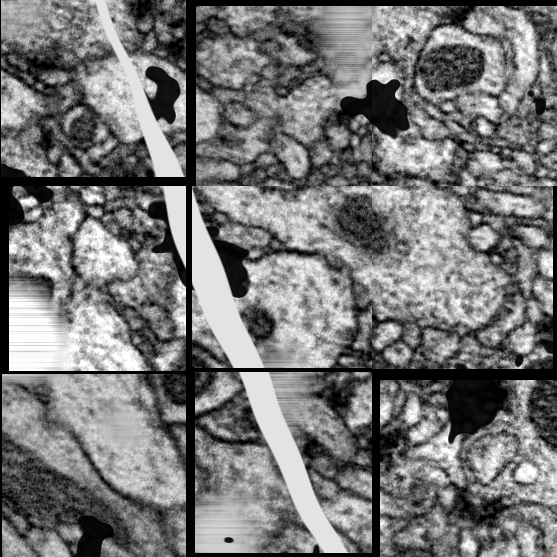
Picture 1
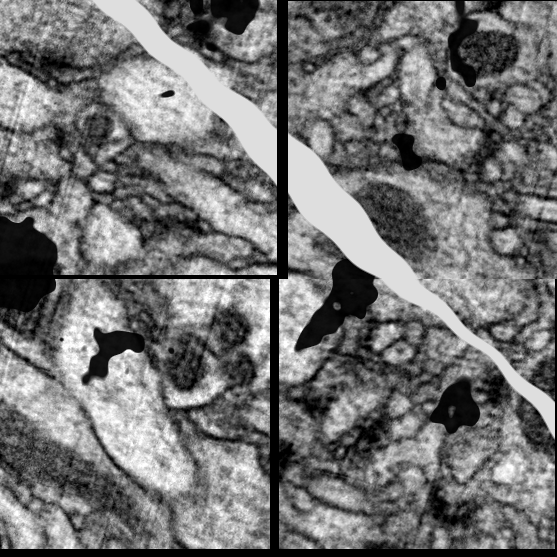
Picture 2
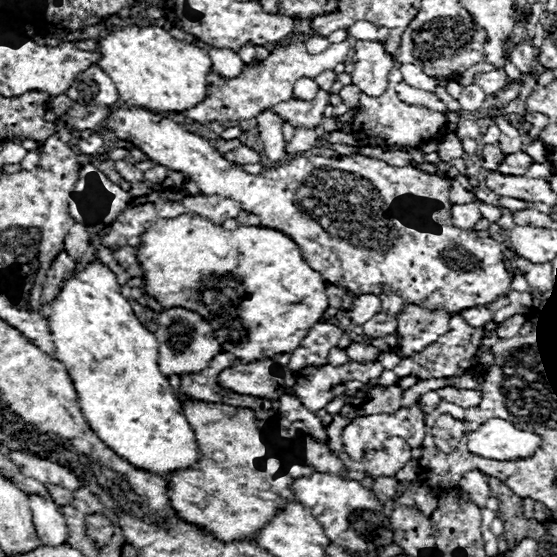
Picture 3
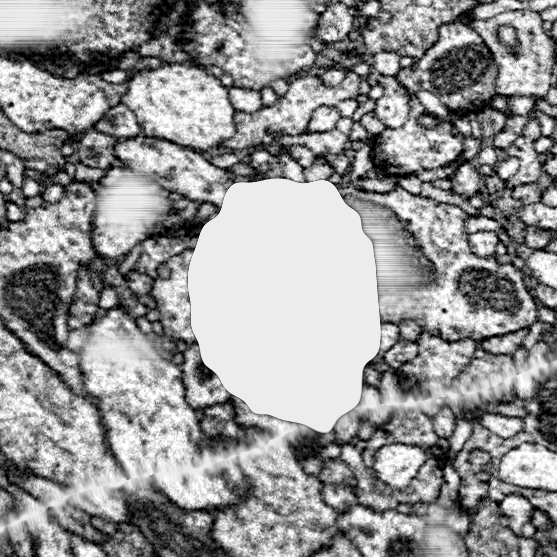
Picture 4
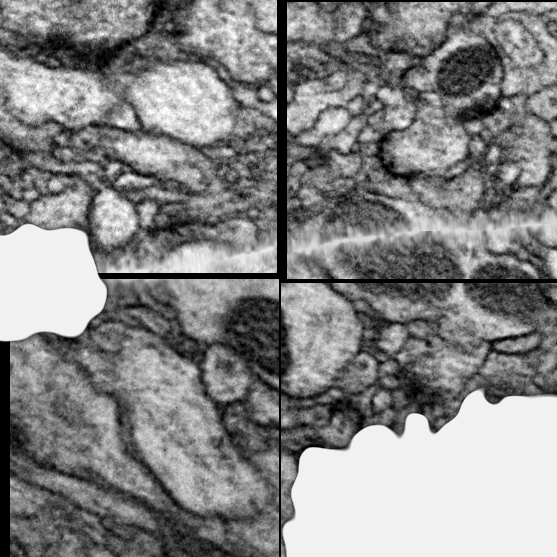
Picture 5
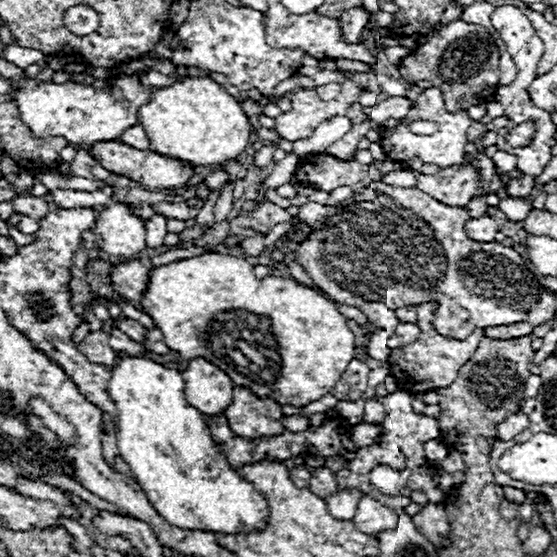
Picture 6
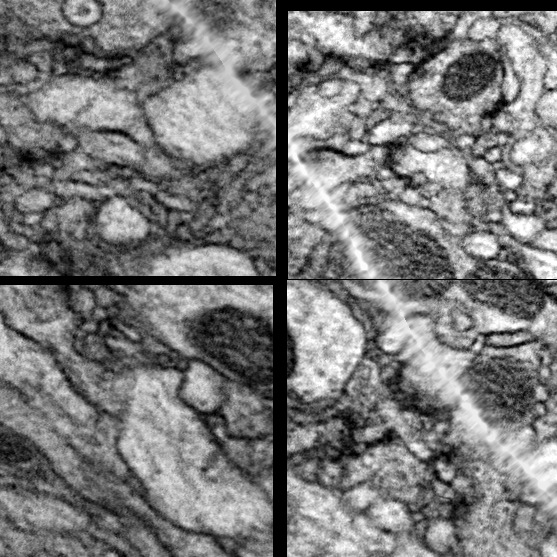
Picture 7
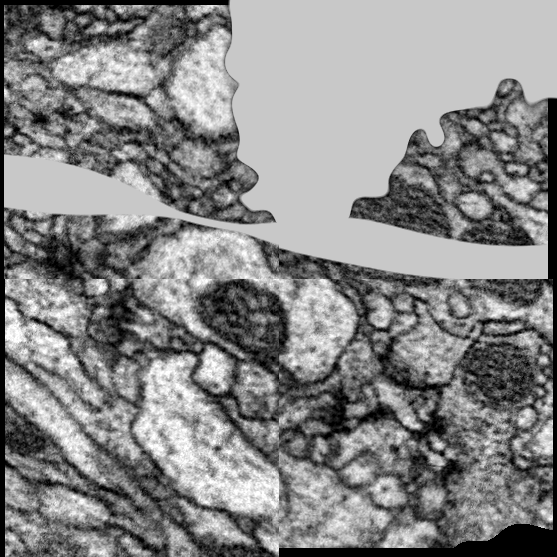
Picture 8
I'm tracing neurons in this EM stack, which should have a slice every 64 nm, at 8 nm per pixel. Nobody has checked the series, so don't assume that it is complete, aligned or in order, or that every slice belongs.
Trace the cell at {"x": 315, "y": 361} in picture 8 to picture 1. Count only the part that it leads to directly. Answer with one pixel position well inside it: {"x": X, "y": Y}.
{"x": 297, "y": 312}

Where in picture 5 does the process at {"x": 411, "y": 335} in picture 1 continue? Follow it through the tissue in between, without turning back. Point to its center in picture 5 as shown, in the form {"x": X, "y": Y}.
{"x": 418, "y": 329}

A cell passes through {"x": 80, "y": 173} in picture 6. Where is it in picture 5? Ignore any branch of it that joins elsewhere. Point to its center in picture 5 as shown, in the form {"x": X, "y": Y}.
{"x": 85, "y": 143}

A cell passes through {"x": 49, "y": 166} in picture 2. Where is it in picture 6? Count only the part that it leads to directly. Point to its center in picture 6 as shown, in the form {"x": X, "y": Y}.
{"x": 31, "y": 153}

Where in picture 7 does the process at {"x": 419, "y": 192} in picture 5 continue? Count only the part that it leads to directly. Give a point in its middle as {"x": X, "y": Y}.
{"x": 454, "y": 212}

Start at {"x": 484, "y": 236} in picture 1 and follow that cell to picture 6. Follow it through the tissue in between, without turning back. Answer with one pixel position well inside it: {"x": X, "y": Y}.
{"x": 481, "y": 231}

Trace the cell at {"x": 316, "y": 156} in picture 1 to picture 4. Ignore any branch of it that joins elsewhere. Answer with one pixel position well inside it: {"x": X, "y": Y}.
{"x": 321, "y": 144}

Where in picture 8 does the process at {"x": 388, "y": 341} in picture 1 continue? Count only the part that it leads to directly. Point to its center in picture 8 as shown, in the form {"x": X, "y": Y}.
{"x": 380, "y": 311}

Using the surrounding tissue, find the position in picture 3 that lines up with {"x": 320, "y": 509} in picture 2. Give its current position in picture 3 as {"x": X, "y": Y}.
{"x": 307, "y": 473}

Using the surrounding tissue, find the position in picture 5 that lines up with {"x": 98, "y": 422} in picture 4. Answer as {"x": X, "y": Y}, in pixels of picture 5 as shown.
{"x": 118, "y": 419}

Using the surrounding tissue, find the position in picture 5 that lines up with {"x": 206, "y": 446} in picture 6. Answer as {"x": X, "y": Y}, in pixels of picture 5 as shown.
{"x": 221, "y": 435}

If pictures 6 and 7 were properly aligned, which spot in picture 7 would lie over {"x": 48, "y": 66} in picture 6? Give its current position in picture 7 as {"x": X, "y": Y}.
{"x": 49, "y": 58}

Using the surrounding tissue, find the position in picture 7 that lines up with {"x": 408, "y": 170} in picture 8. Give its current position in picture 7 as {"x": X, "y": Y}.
{"x": 412, "y": 215}

